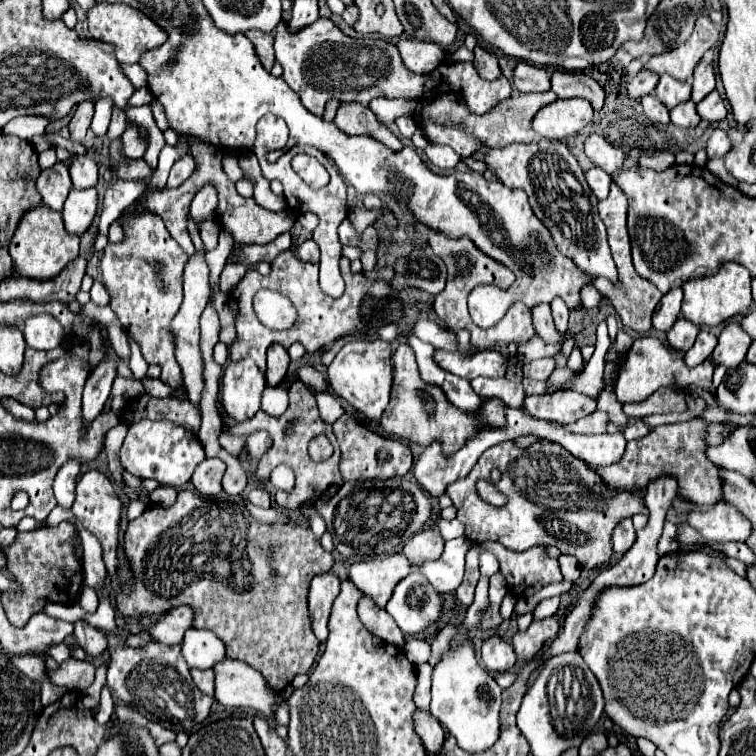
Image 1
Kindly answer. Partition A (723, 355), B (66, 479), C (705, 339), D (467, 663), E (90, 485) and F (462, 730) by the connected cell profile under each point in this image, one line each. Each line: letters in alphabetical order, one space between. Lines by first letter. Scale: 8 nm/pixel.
A
B
C
D F
E

